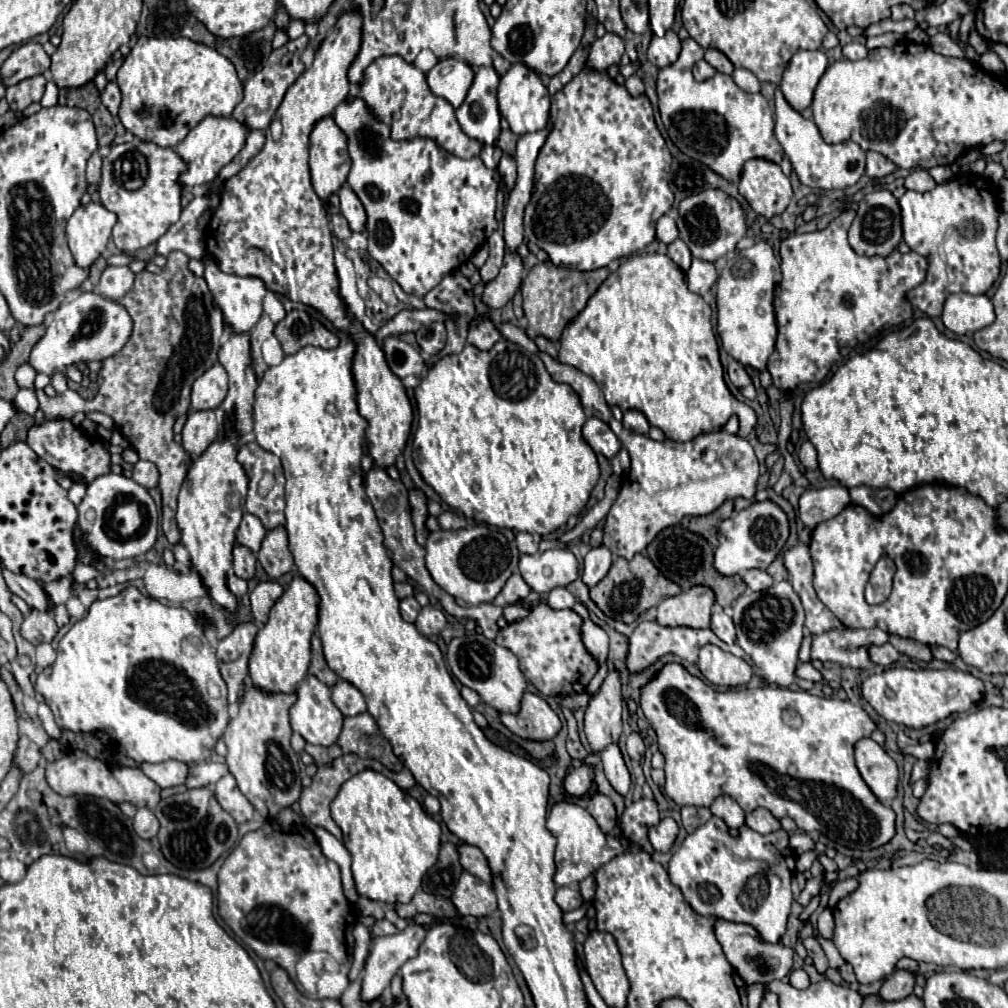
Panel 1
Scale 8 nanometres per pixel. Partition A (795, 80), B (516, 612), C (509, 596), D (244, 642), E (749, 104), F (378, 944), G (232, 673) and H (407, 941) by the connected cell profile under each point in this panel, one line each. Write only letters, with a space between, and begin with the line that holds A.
A
B
C
D G
E
F H

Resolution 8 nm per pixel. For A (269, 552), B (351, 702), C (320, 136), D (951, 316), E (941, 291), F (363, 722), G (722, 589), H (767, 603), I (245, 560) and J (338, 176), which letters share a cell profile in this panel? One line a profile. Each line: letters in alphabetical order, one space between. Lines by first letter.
A
B
C J
D
E
F
G
H
I

